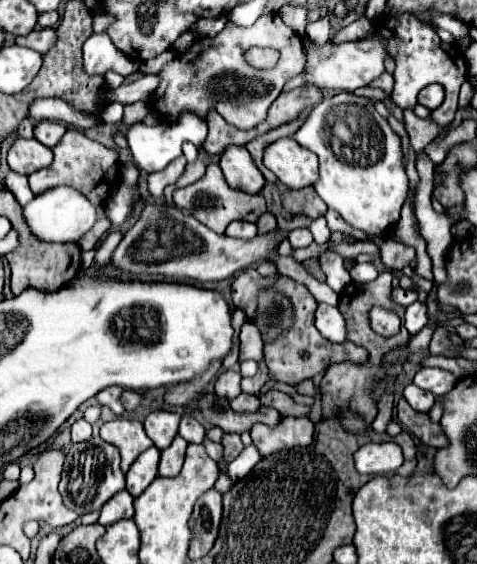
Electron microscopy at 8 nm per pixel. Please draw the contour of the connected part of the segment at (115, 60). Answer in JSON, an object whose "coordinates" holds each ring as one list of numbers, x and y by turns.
{"coordinates":[[91,34,91,38,83,44,83,70,89,76,105,76,109,70,121,76,129,76,137,72,139,66,121,54,107,34]]}

